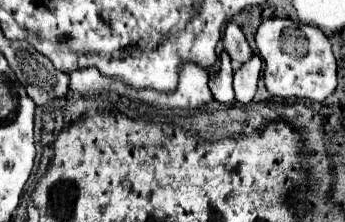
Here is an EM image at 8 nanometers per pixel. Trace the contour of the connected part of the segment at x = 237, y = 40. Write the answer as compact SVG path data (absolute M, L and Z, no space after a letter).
M229 22L223 32L223 50L229 54L233 68L239 68L241 64L249 62L249 58L253 56L251 48L245 40L245 34L241 32L241 28L235 22Z

